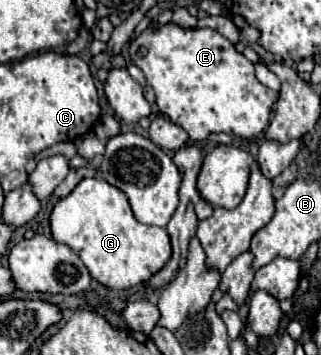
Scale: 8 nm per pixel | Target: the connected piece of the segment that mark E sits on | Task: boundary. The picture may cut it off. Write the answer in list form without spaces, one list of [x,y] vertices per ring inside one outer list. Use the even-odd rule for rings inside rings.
[[[151,24],[139,38],[131,42],[129,54],[131,54],[131,60],[143,70],[147,84],[155,90],[159,110],[167,114],[171,122],[185,128],[191,142],[203,142],[217,132],[225,132],[225,134],[233,134],[241,138],[255,138],[268,126],[271,106],[277,100],[275,92],[263,86],[255,78],[253,64],[243,54],[239,54],[235,46],[227,38],[223,38],[217,30],[211,30],[211,28],[185,30],[175,24],[165,24],[165,26]],[[141,46],[147,48],[145,56],[137,56]]]

